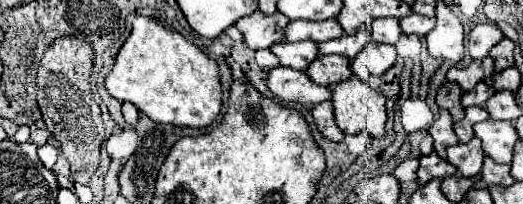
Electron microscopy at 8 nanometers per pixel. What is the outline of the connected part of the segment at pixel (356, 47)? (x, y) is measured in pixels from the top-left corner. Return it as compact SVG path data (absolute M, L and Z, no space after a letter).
M362 25L356 29L354 35L342 35L338 39L332 39L332 41L324 41L318 45L318 51L322 55L332 55L332 53L338 53L338 55L344 55L348 59L354 59L362 47L370 41L370 27L368 25Z

